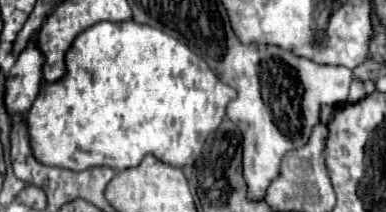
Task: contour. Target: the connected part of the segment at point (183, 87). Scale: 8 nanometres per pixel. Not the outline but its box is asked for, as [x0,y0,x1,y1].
[25,19,235,171]

